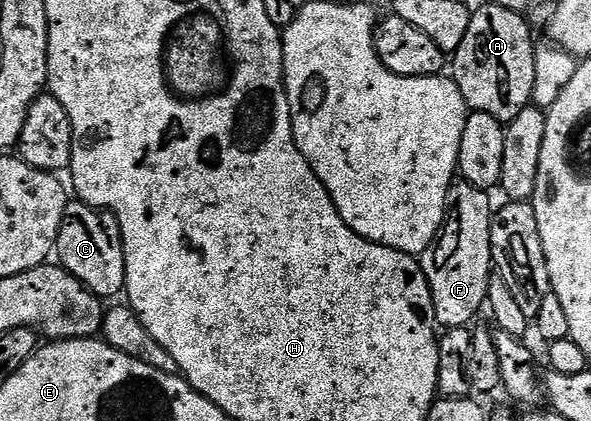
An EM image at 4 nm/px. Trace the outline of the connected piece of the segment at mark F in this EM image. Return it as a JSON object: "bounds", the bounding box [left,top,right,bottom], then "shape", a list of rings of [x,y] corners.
{"bounds":[421,180,492,327],"shape":[[[456,180],[447,193],[447,217],[431,249],[421,256],[421,265],[431,289],[435,321],[440,327],[470,327],[479,309],[487,306],[487,289],[491,283],[492,195],[473,184]]]}

